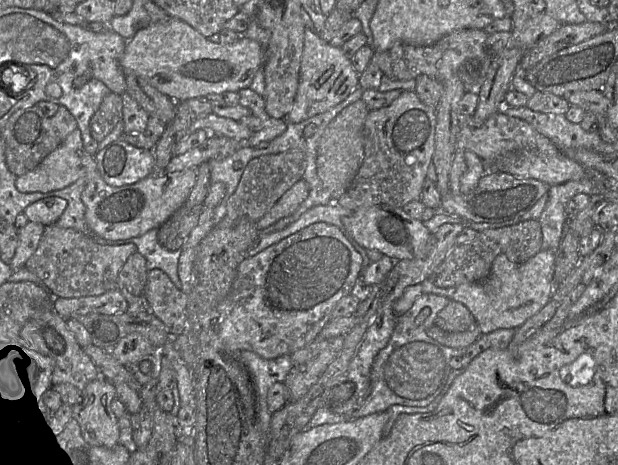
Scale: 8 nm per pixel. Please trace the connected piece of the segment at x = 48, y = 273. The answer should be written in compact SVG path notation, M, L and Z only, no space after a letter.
M51 224L45 226L39 245L25 267L41 279L53 297L100 296L110 289L118 289L118 274L134 252L134 244L102 245L79 231Z

